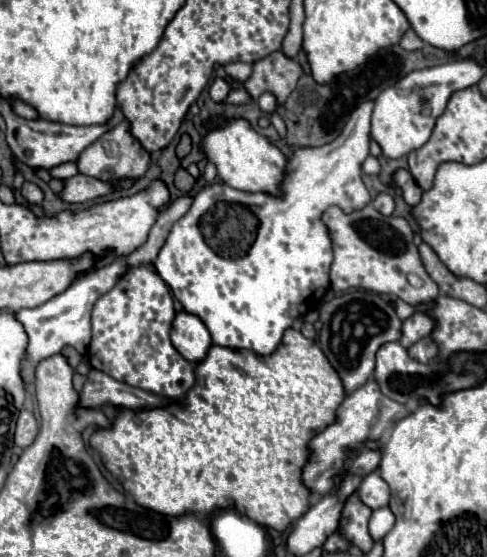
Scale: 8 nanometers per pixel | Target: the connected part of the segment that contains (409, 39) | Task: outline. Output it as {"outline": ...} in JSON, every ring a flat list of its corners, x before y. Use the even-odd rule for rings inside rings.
{"outline":[[409,29,409,31,403,35,403,39,401,39,399,45,405,47,407,51,415,51,415,49,421,49,421,47,423,47,423,41,419,39,419,35,417,35,413,29]]}

